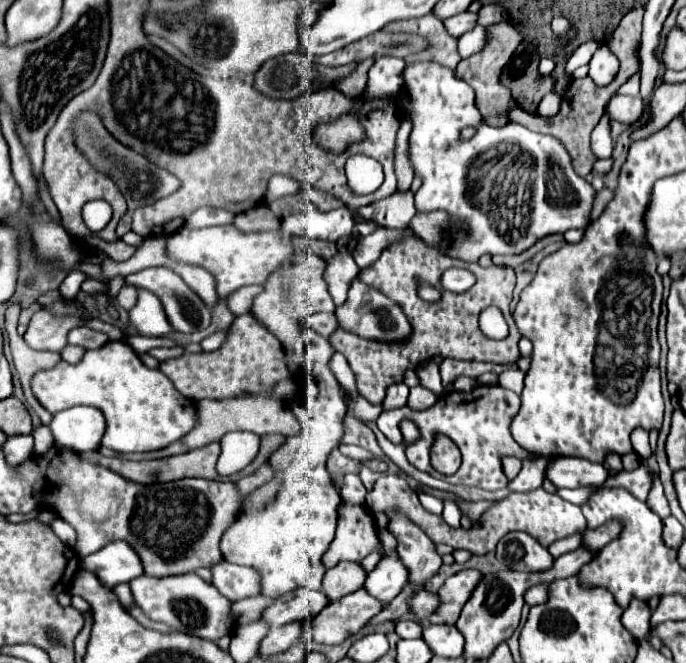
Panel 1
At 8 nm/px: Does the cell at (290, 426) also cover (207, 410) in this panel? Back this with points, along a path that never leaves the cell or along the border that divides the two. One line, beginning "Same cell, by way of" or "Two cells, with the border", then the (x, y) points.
Same cell, by way of (245, 410)

